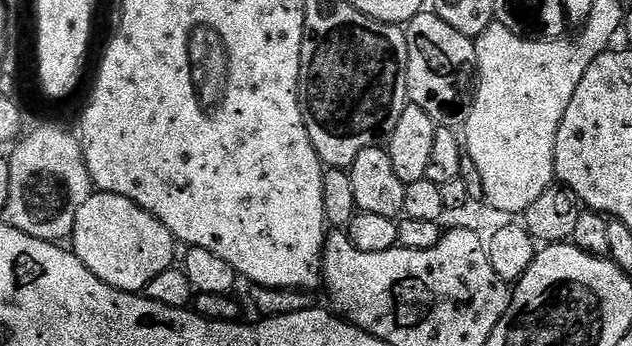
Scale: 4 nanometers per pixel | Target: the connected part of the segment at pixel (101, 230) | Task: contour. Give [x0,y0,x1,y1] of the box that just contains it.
[72,191,176,294]

